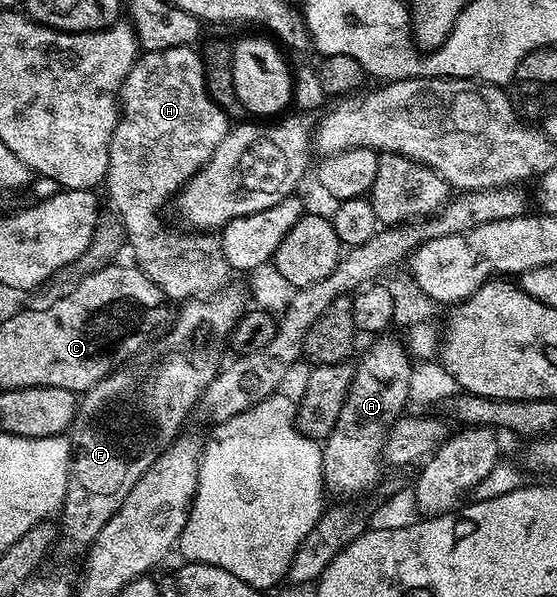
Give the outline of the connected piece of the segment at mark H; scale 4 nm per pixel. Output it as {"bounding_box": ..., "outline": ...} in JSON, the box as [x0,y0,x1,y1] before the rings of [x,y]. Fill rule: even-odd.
{"bounding_box":[104,46,232,300],"outline":[[[193,46],[139,54],[134,68],[122,83],[120,114],[110,142],[104,192],[110,198],[109,206],[124,223],[126,242],[129,250],[134,250],[133,262],[165,293],[167,300],[209,297],[219,294],[231,282],[232,272],[217,234],[187,233],[182,229],[169,231],[158,216],[158,210],[165,203],[167,206],[184,184],[210,160],[212,153],[216,153],[216,145],[224,141],[227,130],[228,116],[208,93],[202,57]]]}

